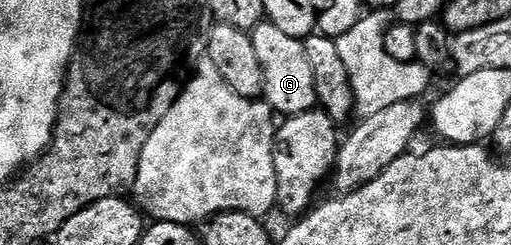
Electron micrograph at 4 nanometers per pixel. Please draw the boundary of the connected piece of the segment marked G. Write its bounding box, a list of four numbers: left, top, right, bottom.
[250,22,319,118]

